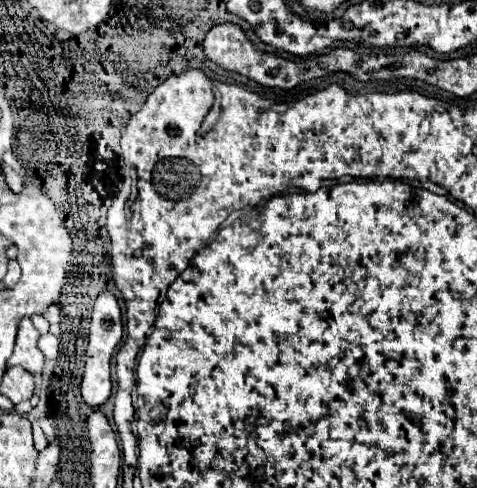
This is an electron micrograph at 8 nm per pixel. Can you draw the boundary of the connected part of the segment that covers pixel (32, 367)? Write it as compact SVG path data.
M22 319L20 327L18 327L18 337L16 337L16 347L12 357L8 359L8 365L20 365L26 371L30 371L32 375L42 373L44 367L44 355L38 349L38 331L34 329L30 319Z

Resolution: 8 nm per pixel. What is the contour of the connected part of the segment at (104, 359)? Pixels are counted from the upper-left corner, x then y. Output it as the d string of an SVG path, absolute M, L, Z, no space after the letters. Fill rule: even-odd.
M102 291L94 303L92 309L92 323L90 323L90 343L86 349L86 369L84 369L84 377L80 383L80 391L82 397L88 405L98 407L102 405L110 393L112 393L112 383L110 383L110 357L116 349L116 345L122 339L122 311L118 305L118 299L112 291Z

